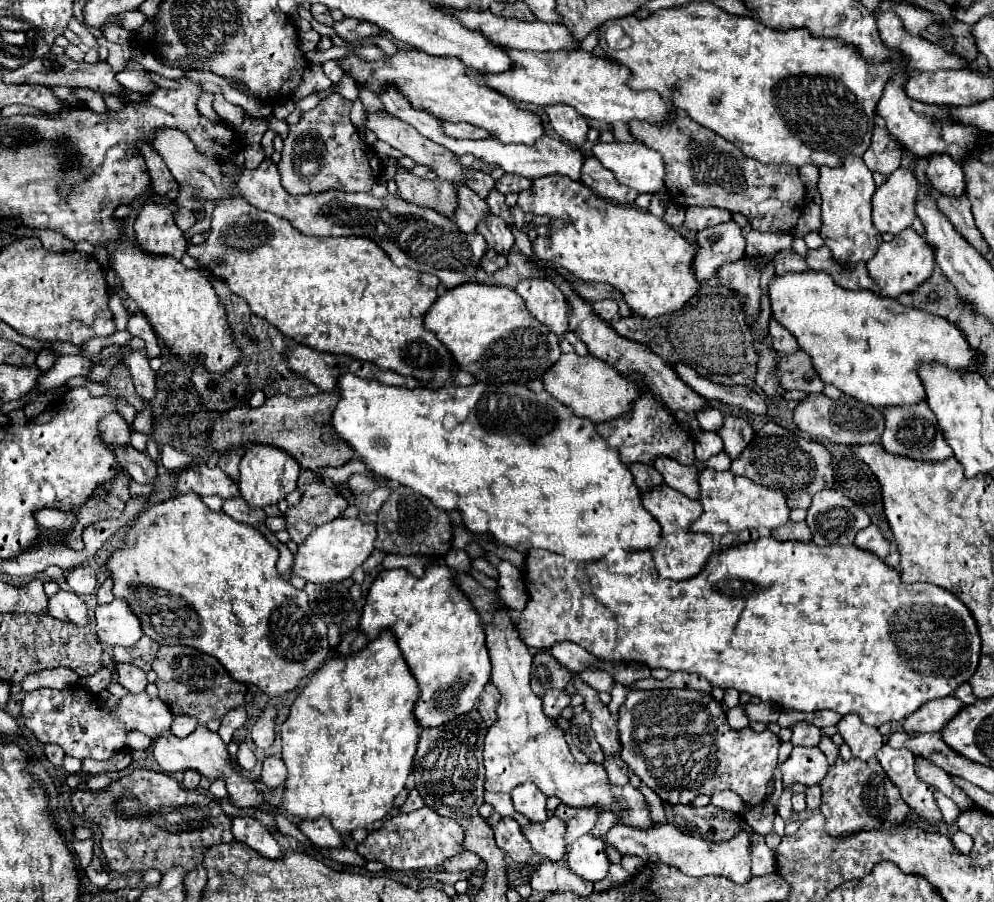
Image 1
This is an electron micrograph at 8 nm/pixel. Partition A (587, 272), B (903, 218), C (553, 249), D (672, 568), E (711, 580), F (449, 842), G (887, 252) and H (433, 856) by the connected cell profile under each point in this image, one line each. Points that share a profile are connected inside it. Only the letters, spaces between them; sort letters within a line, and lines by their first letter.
A C
B
D
E
F H
G

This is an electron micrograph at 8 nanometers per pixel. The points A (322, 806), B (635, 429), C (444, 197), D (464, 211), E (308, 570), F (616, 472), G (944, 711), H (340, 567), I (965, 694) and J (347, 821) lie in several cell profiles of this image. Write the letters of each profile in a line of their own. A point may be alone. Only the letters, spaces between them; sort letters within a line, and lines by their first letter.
A J
B
C
D
E H
F
G
I

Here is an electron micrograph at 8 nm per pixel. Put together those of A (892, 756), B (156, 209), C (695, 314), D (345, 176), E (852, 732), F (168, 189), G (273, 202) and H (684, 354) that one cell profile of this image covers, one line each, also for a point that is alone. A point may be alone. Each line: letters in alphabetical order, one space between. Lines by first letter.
A
B
C H
D
E
F
G

